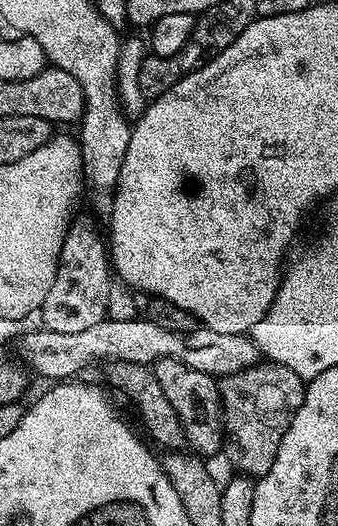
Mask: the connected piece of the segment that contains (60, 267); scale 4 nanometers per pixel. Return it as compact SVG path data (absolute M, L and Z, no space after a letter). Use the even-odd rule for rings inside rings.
M76 216L70 222L68 233L60 250L55 280L51 283L47 297L41 302L39 316L42 326L57 333L81 333L92 325L102 322L107 315L110 293L113 288L108 250L104 238L94 227L89 217Z

